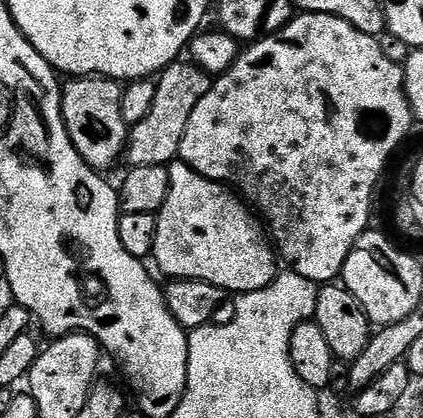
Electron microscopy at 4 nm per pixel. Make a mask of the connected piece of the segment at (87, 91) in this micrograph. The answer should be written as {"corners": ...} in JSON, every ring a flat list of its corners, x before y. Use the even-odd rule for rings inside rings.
{"corners":[[75,77,66,80,61,94,61,114,65,120,65,126,69,132,71,143,75,151,90,165,98,171,106,171,117,160,122,160,129,144,130,126,126,125,121,110,121,91,122,86,118,82,110,81,108,77]]}

